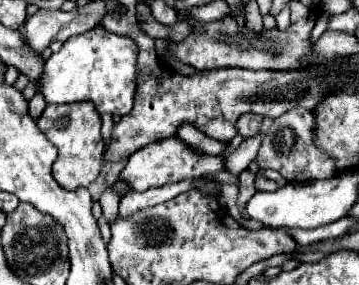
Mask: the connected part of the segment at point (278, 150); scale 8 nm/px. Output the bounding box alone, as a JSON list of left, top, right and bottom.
[257,109,337,183]

